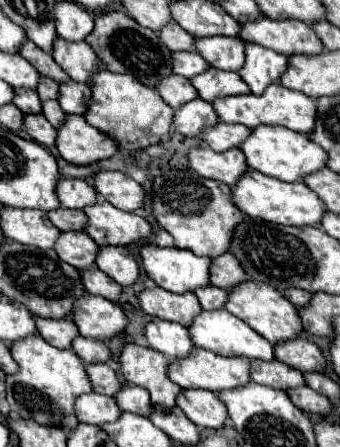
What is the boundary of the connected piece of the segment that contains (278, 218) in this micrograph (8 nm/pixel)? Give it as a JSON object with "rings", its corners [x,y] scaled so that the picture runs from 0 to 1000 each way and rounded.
{"rings":[[[729,378],[724,391],[712,391],[694,414],[676,418],[682,427],[682,454],[729,485],[759,485],[776,494],[800,499],[829,499],[829,503],[865,503],[865,508],[894,508],[894,503],[935,503],[947,477],[953,477],[953,454],[924,436],[888,405],[876,409],[841,409],[818,405],[806,396],[771,391],[765,383]]]}

